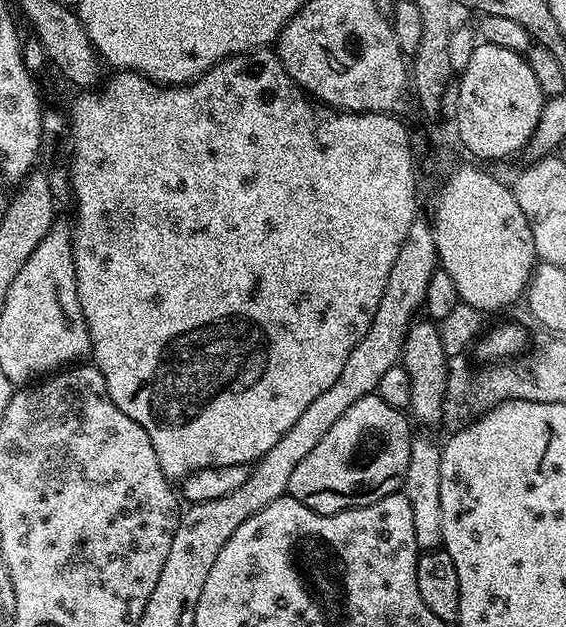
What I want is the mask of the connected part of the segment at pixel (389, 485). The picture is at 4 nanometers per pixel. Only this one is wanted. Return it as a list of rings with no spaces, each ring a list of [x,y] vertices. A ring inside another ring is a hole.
[[[376,393],[360,397],[356,405],[348,405],[344,417],[324,433],[324,441],[292,469],[292,481],[288,481],[289,498],[300,501],[308,509],[321,515],[331,515],[347,511],[353,507],[372,505],[389,495],[397,495],[402,491],[402,482],[408,473],[408,457],[412,438],[412,423],[403,412],[392,409],[386,401]]]

